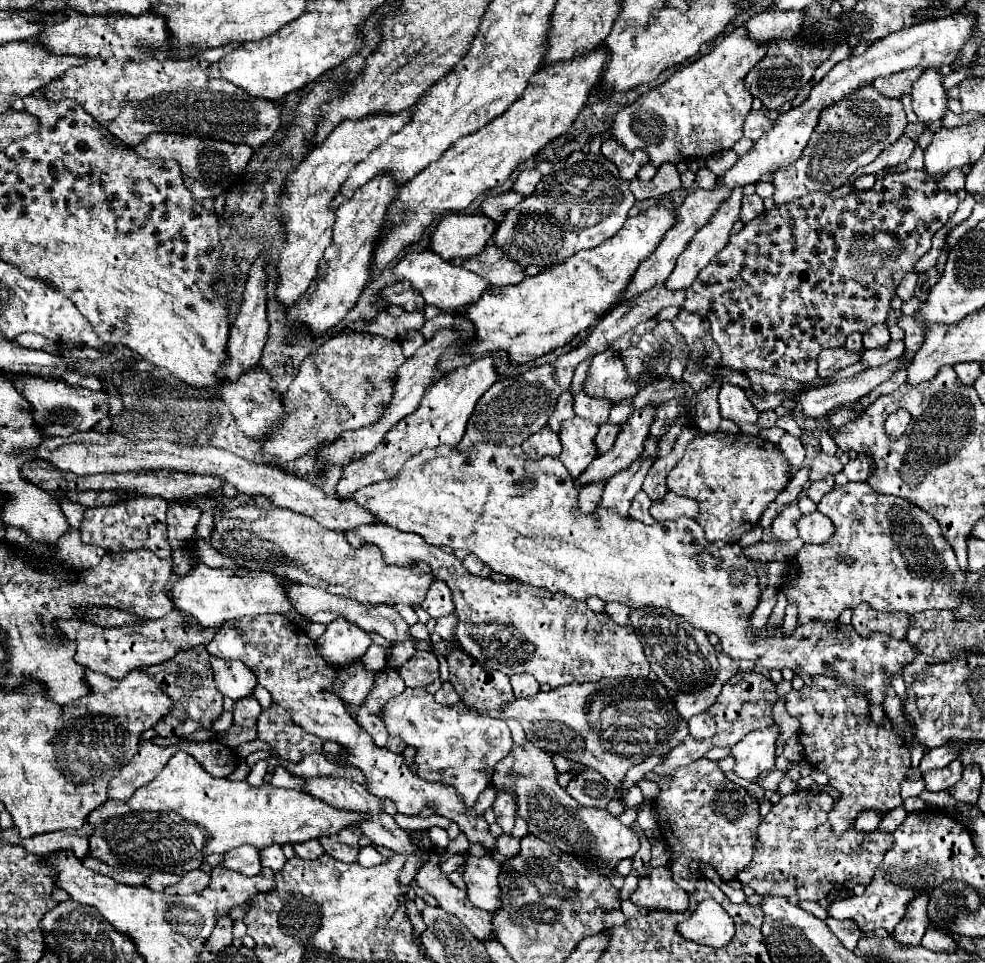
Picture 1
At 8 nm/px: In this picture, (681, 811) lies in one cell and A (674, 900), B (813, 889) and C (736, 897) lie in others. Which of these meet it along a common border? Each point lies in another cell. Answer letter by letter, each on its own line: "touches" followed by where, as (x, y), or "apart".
A: touches (677, 883)
B: touches (753, 849)
C: touches (723, 879)

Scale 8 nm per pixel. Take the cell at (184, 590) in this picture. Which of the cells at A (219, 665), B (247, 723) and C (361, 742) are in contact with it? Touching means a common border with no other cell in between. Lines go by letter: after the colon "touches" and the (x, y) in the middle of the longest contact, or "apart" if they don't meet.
A: apart
B: apart
C: touches (249, 616)

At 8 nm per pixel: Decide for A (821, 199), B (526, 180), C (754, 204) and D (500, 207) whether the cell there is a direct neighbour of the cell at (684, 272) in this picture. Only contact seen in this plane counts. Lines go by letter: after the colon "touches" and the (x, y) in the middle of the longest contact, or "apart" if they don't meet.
A: touches (709, 263)
B: apart
C: touches (740, 207)
D: apart

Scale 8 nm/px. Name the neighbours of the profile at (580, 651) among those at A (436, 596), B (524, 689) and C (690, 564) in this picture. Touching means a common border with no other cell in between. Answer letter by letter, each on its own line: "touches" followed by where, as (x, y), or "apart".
A: touches (450, 591)
B: touches (527, 673)
C: touches (546, 588)

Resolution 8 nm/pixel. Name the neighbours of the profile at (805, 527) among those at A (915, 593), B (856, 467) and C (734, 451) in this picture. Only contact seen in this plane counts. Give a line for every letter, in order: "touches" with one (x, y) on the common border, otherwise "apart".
A: touches (833, 531)
B: apart
C: apart

